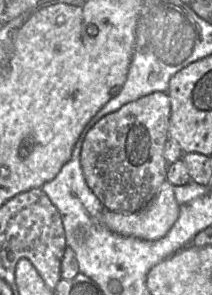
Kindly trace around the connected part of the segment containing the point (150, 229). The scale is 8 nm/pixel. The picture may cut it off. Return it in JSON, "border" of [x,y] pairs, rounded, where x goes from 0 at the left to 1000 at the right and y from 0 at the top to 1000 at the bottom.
{"border":[[[778,610],[736,664],[675,708],[623,725],[575,725],[491,708],[481,756],[533,790],[693,817],[769,807],[844,736],[816,627]]]}

